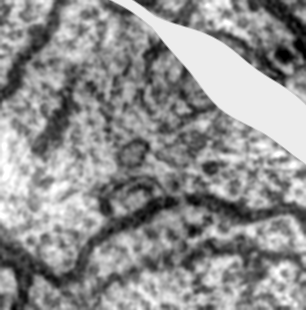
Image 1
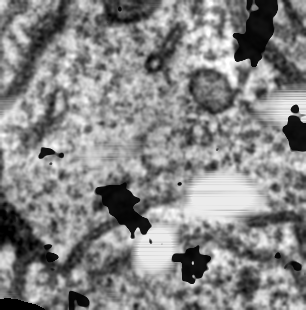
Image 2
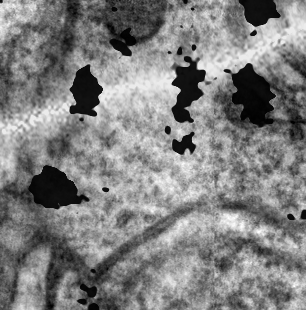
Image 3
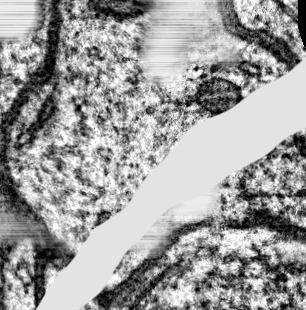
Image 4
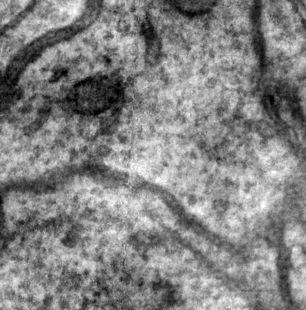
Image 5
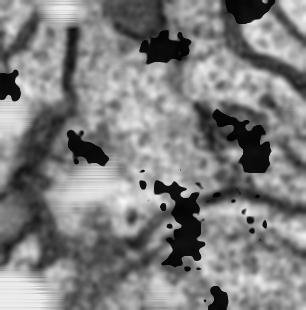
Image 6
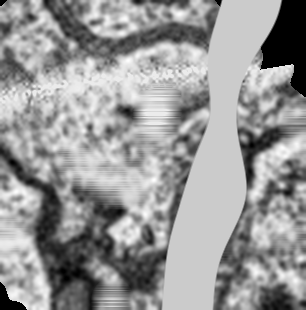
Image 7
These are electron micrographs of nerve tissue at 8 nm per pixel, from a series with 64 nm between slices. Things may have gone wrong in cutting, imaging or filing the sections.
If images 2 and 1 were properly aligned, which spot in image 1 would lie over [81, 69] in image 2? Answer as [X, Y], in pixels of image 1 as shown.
[81, 68]

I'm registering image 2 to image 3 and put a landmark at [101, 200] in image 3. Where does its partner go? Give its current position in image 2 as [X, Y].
[71, 186]

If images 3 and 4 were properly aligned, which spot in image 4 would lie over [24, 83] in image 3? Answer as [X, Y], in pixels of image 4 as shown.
[12, 68]

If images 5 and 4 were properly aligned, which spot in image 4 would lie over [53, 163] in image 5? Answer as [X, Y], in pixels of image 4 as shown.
[299, 208]

